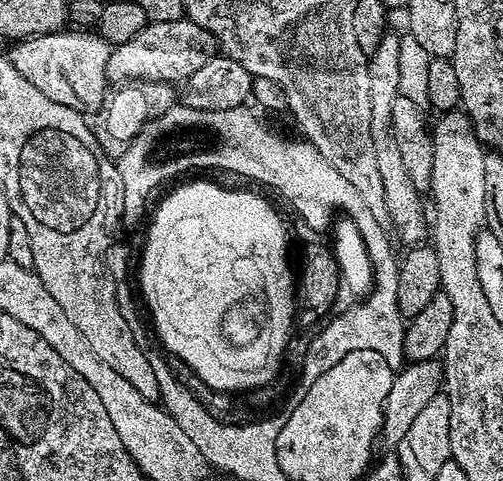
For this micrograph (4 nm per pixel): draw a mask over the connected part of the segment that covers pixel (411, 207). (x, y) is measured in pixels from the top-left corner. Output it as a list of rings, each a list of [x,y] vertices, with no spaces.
[[[387,31],[382,34],[376,51],[368,54],[368,103],[372,103],[372,147],[376,151],[376,171],[380,171],[380,183],[384,183],[384,203],[388,203],[388,215],[393,232],[403,241],[403,246],[421,245],[427,240],[432,225],[428,220],[428,205],[422,202],[423,194],[408,179],[404,158],[396,147],[396,137],[392,135],[392,103],[399,97],[400,87],[400,43],[402,37]]]

